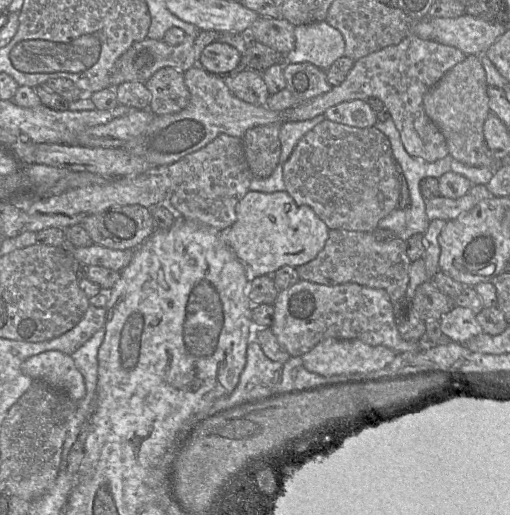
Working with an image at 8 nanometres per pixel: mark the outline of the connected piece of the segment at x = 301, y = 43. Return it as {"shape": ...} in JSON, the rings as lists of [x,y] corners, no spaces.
{"shape":[[[326,21],[295,26],[295,47],[285,55],[287,63],[309,62],[327,70],[337,59],[345,56],[345,40],[342,34]]]}

